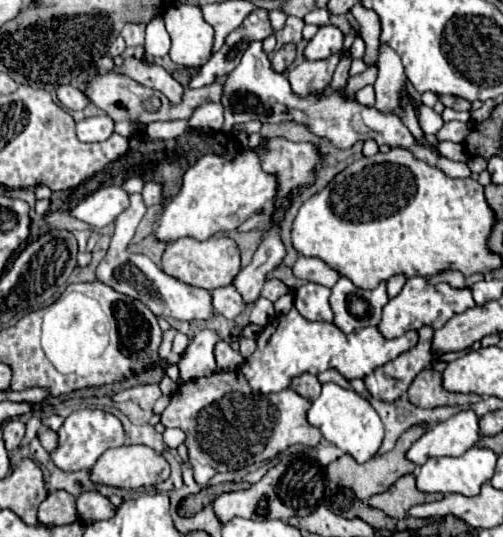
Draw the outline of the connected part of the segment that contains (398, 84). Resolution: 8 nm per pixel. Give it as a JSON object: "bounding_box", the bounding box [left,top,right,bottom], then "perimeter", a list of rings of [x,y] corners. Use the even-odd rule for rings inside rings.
{"bounding_box":[374,44,424,140],"perimeter":[[[380,44],[378,48],[378,80],[374,84],[376,90],[376,108],[378,110],[388,110],[396,116],[400,116],[404,120],[404,124],[410,128],[410,132],[420,140],[424,136],[414,110],[402,108],[398,104],[400,96],[402,96],[402,88],[406,86],[406,74],[400,62],[400,56],[388,46],[388,44]]]}

